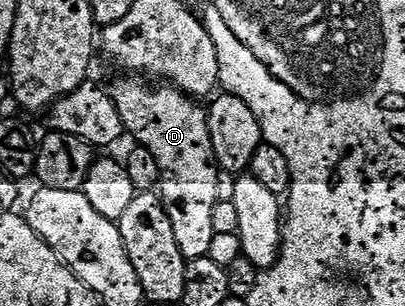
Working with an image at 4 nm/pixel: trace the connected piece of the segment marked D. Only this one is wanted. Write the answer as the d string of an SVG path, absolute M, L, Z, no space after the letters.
M125 78L129 80L117 80L111 88L111 98L119 110L119 118L125 123L126 133L134 136L140 147L151 150L155 154L155 162L161 167L161 183L159 195L165 202L165 209L171 218L171 226L175 226L175 242L179 242L179 250L185 256L186 261L208 256L211 250L211 238L213 227L211 226L211 214L215 214L215 206L219 199L217 193L217 176L219 169L216 160L213 159L213 147L211 146L211 134L209 133L209 118L204 107L200 108L194 97L184 93L180 88L172 86L157 86L152 92L146 81L141 78Z

